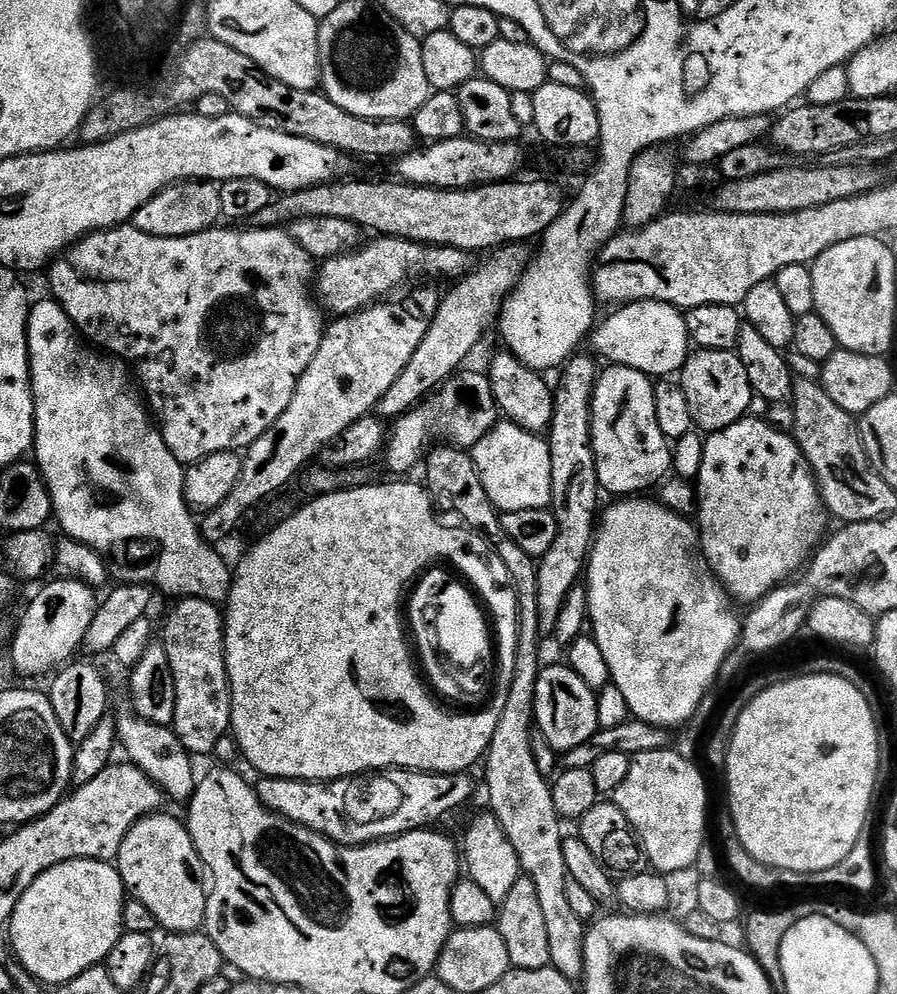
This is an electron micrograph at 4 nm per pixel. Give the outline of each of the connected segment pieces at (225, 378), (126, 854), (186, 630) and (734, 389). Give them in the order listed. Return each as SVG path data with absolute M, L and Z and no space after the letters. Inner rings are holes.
M120 226L115 230L104 230L99 234L92 234L87 238L81 239L79 242L73 244L71 248L67 249L67 251L65 251L59 258L53 259L50 264L52 273L49 274L48 280L50 283L52 283L53 293L51 292L51 295L54 297L56 303L61 304L61 306L64 307L65 314L67 314L67 316L72 319L72 322L76 325L77 329L79 329L79 331L83 333L83 335L87 337L87 339L91 341L91 343L95 345L97 349L103 350L105 353L119 358L125 365L127 365L129 369L131 369L130 367L132 367L133 370L136 371L136 376L138 379L140 379L141 386L144 387L145 397L143 396L143 399L146 401L147 407L150 409L151 415L154 417L155 423L158 425L158 431L161 438L164 439L166 446L174 454L174 458L176 460L179 460L181 465L184 466L191 466L199 462L199 460L205 460L205 458L207 458L208 456L213 456L214 454L218 454L219 452L231 452L233 450L247 449L248 445L253 444L254 441L263 434L263 432L270 430L270 426L274 426L274 422L277 418L280 417L282 410L286 410L286 406L290 406L290 398L292 397L294 390L298 386L300 375L302 375L302 373L306 370L306 366L314 358L314 354L316 353L318 346L320 345L320 337L322 335L322 324L320 328L321 309L319 307L317 307L318 309L316 309L315 306L312 305L311 298L308 297L308 279L310 279L311 276L313 279L314 268L312 272L313 261L310 259L307 250L305 250L303 246L299 244L295 237L285 231L285 229L283 232L283 227L248 227L252 226L217 226L214 228L208 228L206 231L199 232L198 234L194 234L193 236L183 236L182 238L158 238L157 236L151 236L150 234L142 234L142 230L138 230L137 228L131 226Z
M151 814L142 817L122 842L114 864L119 869L125 889L154 914L165 933L195 932L207 919L207 887L198 876L202 865L192 836L185 823L172 816Z
M190 596L177 601L164 624L164 652L168 655L172 696L176 699L172 704L172 728L179 747L199 758L210 755L230 728L230 712L226 707L224 618L221 609L211 600Z
M693 351L679 373L678 383L686 394L693 425L697 429L701 428L704 434L734 426L734 422L745 419L749 415L748 407L751 406L752 400L754 401L750 378L746 378L746 366L742 366L735 351Z

